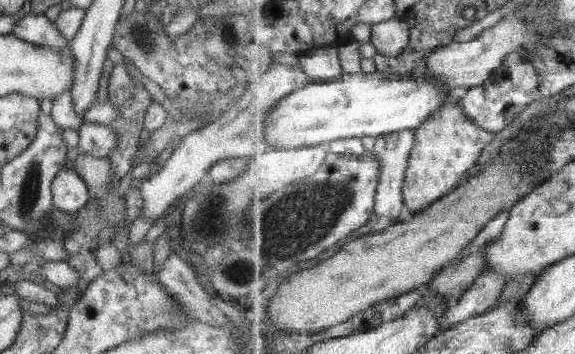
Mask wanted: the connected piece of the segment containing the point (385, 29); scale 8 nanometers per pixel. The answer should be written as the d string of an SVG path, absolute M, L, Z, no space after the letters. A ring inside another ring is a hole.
M394 17L388 21L371 26L370 41L380 54L398 57L407 49L411 40L411 25L403 17Z

